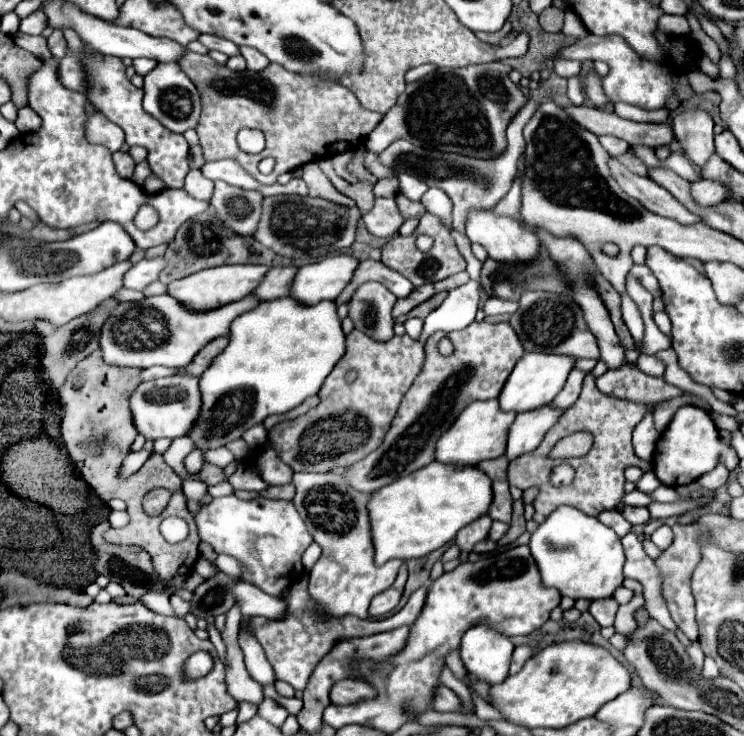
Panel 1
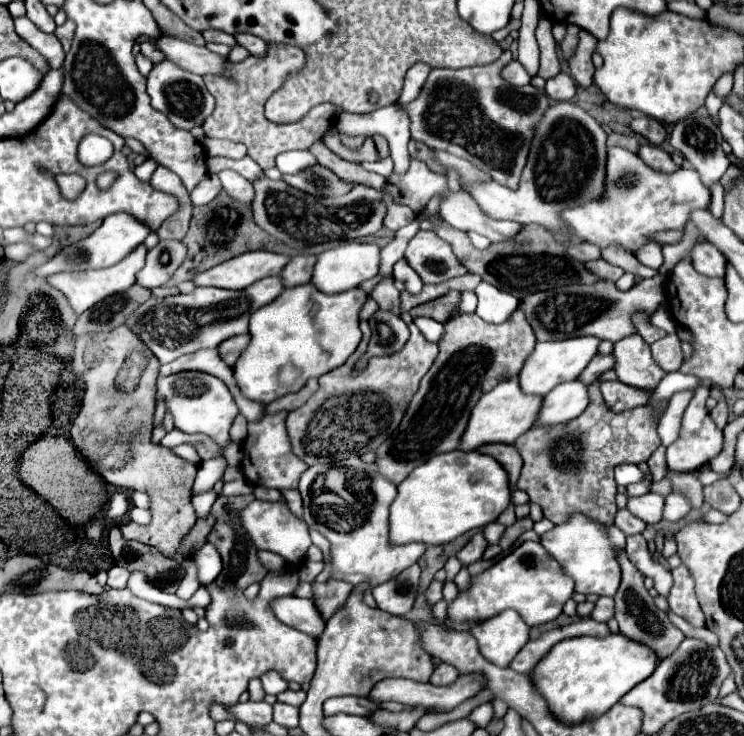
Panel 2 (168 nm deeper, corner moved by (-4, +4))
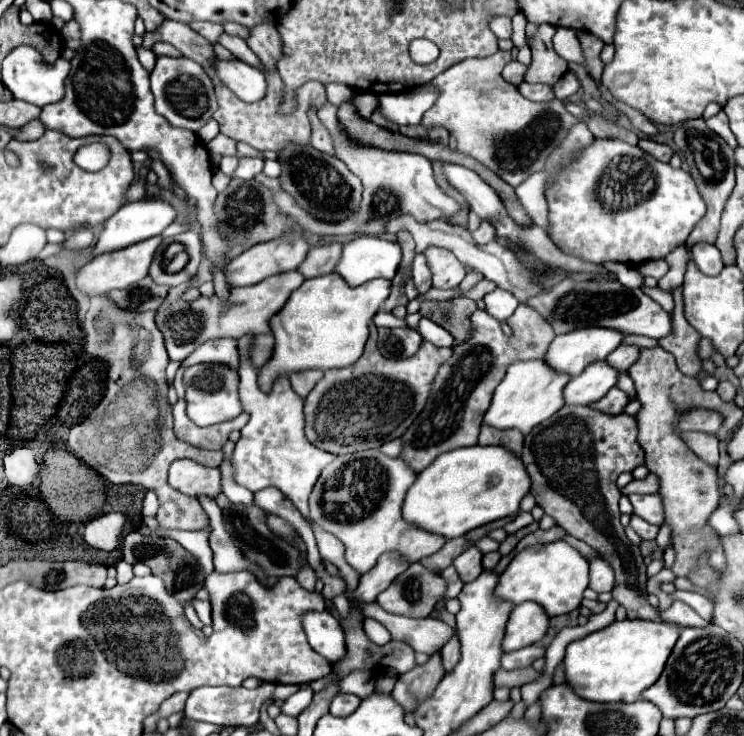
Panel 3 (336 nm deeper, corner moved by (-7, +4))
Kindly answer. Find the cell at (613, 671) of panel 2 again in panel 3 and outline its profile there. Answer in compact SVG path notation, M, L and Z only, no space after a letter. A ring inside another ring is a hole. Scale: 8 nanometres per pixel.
M621 620L567 646L567 684L591 702L635 702L661 676L665 662L679 638L679 626L671 622Z

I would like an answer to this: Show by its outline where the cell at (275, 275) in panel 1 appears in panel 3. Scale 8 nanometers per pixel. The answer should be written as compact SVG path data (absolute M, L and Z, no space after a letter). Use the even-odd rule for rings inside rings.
M327 244L327 246L315 246L309 250L305 262L297 268L305 278L315 278L323 274L331 274L335 270L335 264L339 262L343 244Z

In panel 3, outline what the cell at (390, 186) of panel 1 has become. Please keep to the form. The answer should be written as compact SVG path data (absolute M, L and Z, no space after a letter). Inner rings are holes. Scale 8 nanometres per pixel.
M433 84L401 92L401 94L381 94L379 102L383 114L395 124L419 124L423 114L435 104L439 90Z

